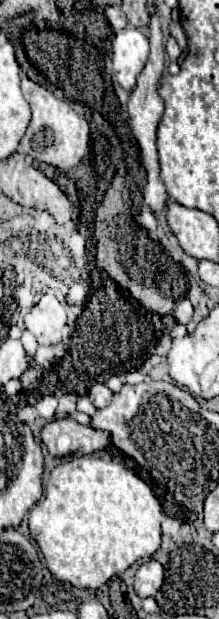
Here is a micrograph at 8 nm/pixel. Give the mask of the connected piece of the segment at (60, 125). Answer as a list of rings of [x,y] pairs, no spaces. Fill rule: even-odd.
[[[22,76],[22,92],[32,108],[32,122],[20,140],[22,150],[38,162],[46,162],[60,170],[70,170],[80,164],[84,156],[90,154],[90,126],[77,108],[77,103],[66,98],[59,98],[53,91],[40,86],[26,76]]]

